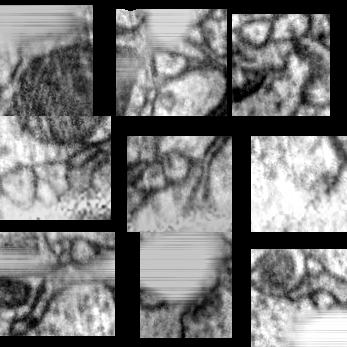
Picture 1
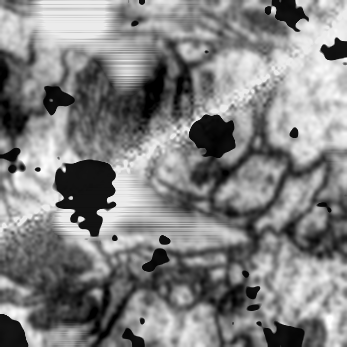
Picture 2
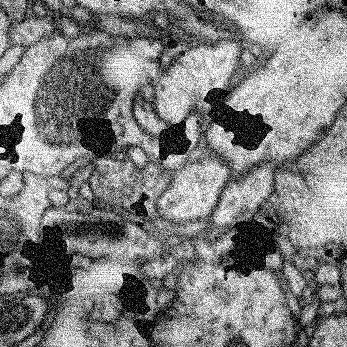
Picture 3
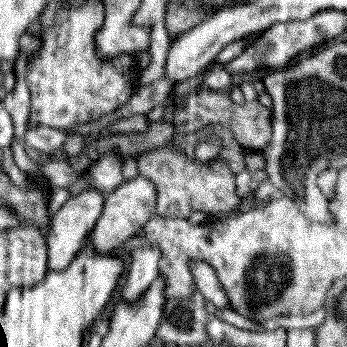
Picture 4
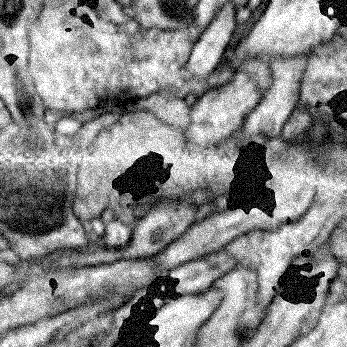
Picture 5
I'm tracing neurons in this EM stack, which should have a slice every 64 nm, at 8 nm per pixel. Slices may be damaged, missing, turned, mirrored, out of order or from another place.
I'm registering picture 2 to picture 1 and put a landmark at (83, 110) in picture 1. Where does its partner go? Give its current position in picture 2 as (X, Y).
(140, 109)

